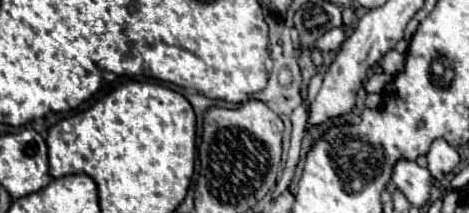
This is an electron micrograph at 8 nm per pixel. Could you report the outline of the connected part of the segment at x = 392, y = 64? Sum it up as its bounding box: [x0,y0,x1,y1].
[379,49,405,75]

